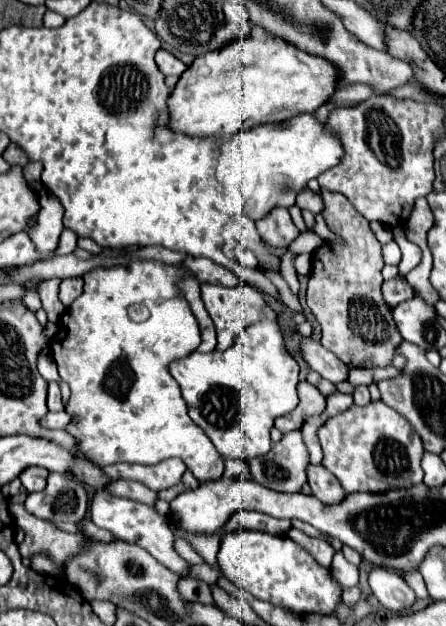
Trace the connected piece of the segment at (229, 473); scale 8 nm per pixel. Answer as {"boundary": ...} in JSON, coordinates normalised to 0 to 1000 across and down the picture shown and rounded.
{"boundary":[[[511,733],[511,736],[507,736],[507,749],[502,749],[502,762],[520,762],[520,765],[525,765],[525,762],[529,762],[525,752],[538,752],[538,756],[552,759],[552,765],[565,765],[565,759],[561,759],[552,740],[529,736],[529,733]]]}

